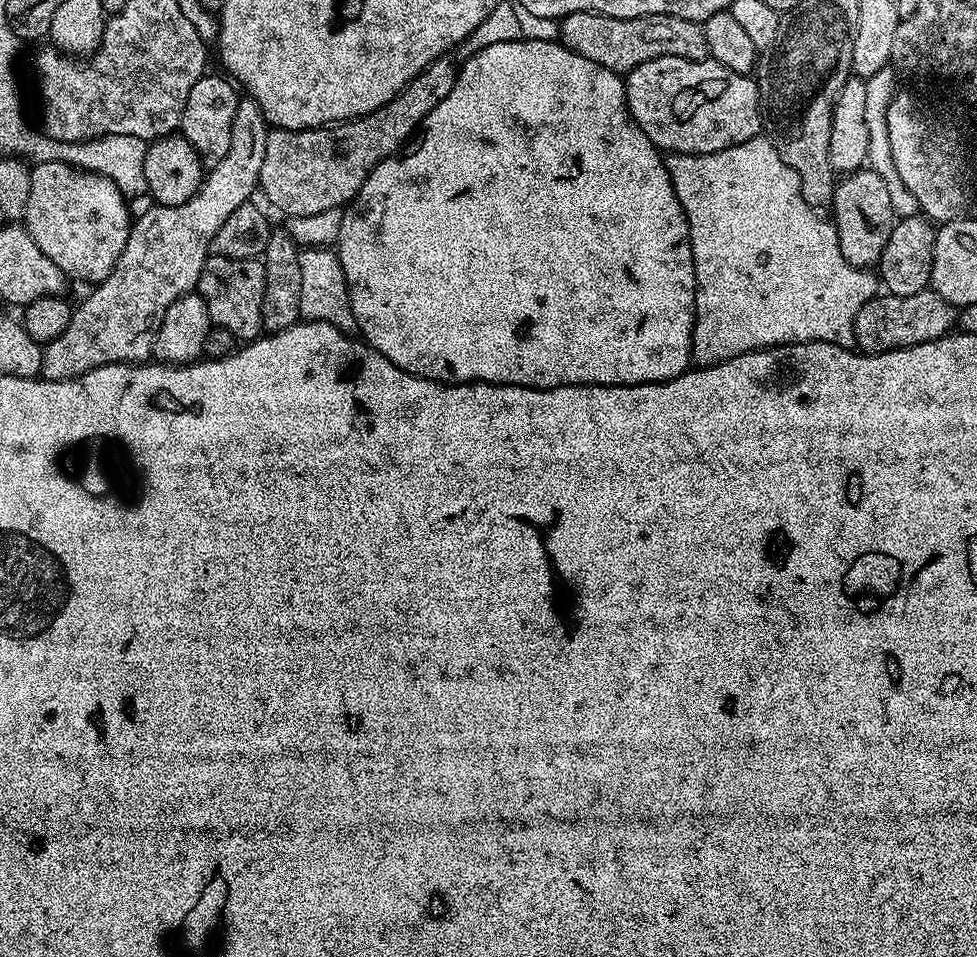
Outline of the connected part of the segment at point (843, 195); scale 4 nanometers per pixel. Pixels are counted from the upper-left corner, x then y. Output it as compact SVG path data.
M868 166L861 168L858 172L847 173L832 190L830 216L836 225L838 246L842 246L842 258L846 258L846 262L850 262L850 266L865 270L879 265L882 250L886 242L890 242L890 234L898 219L894 206L890 202L890 190L886 190L886 182L881 176Z

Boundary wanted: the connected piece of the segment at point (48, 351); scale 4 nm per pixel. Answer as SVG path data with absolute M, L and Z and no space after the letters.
M251 98L237 99L234 110L234 126L230 134L230 150L226 150L226 158L215 161L205 175L200 188L189 200L178 206L152 206L149 212L135 217L130 234L126 238L126 246L118 258L116 268L100 284L91 289L92 292L79 305L73 307L70 326L62 330L58 338L54 338L44 348L44 358L40 367L40 376L46 380L73 380L75 376L86 374L98 366L107 364L138 364L147 361L153 355L154 338L158 334L158 326L162 326L162 318L170 306L178 298L193 291L200 283L200 275L204 264L208 261L212 239L218 230L222 230L222 222L238 210L238 206L249 203L253 199L252 191L257 191L262 170L262 158L266 158L266 138L270 125L262 114L258 102Z

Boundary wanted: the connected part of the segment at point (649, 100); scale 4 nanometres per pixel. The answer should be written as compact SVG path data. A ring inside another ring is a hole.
M663 56L642 62L642 66L634 66L634 70L626 73L624 93L634 122L642 126L646 138L650 138L650 142L654 142L654 146L664 154L710 154L738 146L762 132L762 109L757 81L743 72L731 72L724 64L717 64L711 58L687 60Z

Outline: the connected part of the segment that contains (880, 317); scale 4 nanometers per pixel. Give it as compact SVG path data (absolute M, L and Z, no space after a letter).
M925 290L909 296L877 294L862 310L858 310L852 329L856 335L856 348L861 353L893 352L896 348L909 348L922 342L934 342L949 335L957 327L958 309L936 292Z

